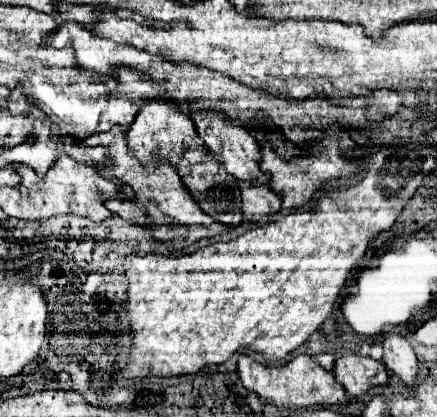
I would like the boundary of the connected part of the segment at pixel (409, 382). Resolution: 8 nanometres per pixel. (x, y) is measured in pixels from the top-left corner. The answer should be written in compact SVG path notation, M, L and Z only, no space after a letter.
M386 336L384 340L384 364L386 368L398 376L404 386L412 388L416 384L416 376L418 376L418 360L416 354L410 346L410 342L404 336Z

